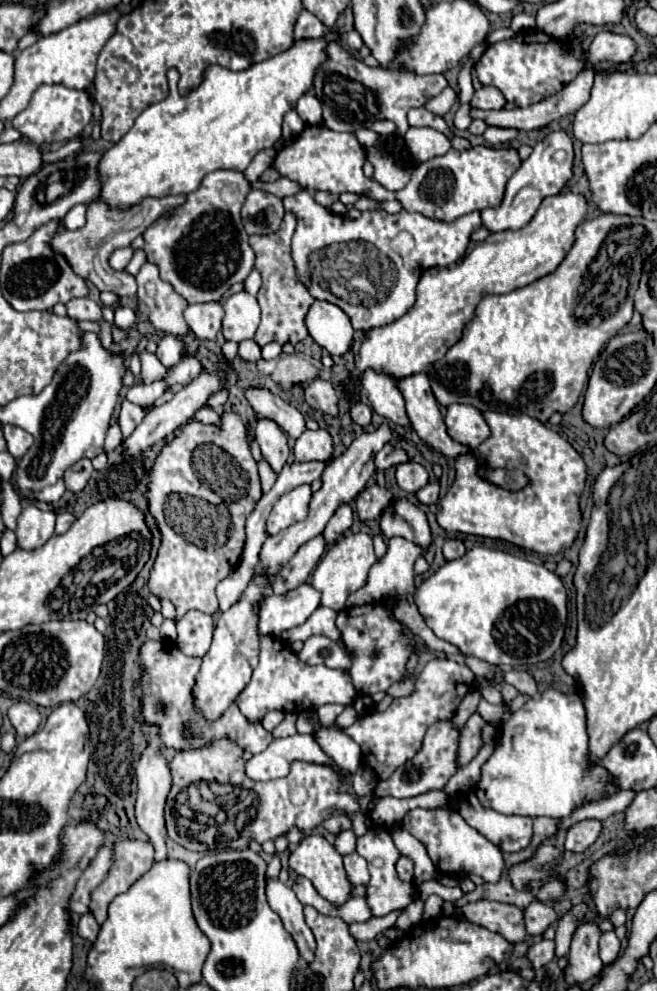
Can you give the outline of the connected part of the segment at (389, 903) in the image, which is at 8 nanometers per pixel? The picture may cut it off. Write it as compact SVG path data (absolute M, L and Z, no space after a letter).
M370 828L366 836L358 838L358 846L356 852L360 856L364 856L368 860L368 868L370 868L370 884L368 884L368 904L374 916L386 916L394 910L404 910L416 896L416 888L412 882L402 882L396 874L396 862L400 858L398 848L392 844L390 832L386 828Z

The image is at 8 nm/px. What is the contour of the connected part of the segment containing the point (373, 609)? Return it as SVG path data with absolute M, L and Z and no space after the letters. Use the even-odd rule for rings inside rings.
M382 602L344 608L336 618L336 628L340 630L340 638L346 646L346 652L352 654L350 676L360 694L384 692L394 682L404 680L406 676L404 666L410 656L410 644L408 644L410 634L404 632L404 626L400 622L388 618L388 610L384 608ZM374 650L378 650L378 656L372 656Z

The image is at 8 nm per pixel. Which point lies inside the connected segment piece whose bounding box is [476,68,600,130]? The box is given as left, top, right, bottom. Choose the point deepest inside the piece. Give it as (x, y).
(575, 95)

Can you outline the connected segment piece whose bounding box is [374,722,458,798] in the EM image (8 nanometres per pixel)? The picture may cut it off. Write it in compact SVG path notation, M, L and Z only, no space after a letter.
M436 722L432 728L428 728L420 752L408 764L404 764L404 768L398 768L388 780L380 780L374 790L374 796L378 796L378 798L382 798L382 796L412 798L412 796L420 796L430 790L442 790L446 786L448 778L458 768L458 764L456 764L458 746L456 744L458 744L458 730L452 728L452 722Z

